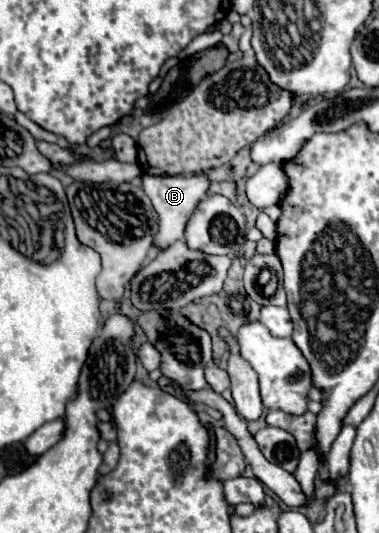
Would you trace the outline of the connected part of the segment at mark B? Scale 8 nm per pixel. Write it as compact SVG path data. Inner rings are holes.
M144 174L142 176L142 188L148 194L148 198L152 200L158 216L160 216L160 230L156 234L154 244L158 248L168 248L172 242L184 238L184 226L188 224L188 218L192 218L192 210L196 210L196 206L200 204L200 198L204 198L208 194L210 188L210 180L208 174L194 174L194 176L150 176Z

